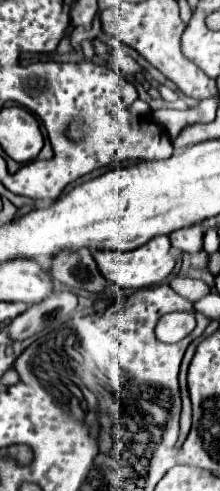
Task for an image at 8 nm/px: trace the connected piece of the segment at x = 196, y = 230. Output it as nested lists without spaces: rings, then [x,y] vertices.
[[[188,226],[184,230],[174,230],[170,234],[170,242],[174,248],[192,254],[202,250],[202,236],[204,236],[202,226]]]

